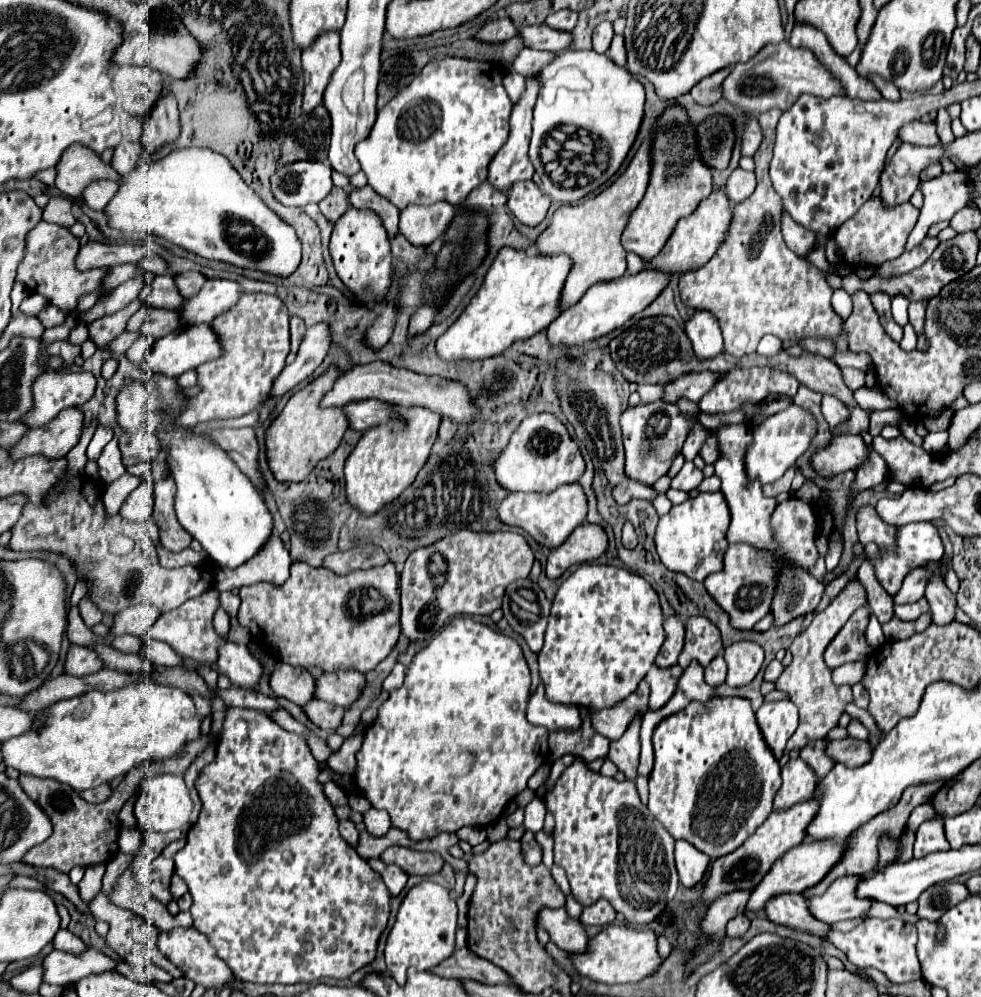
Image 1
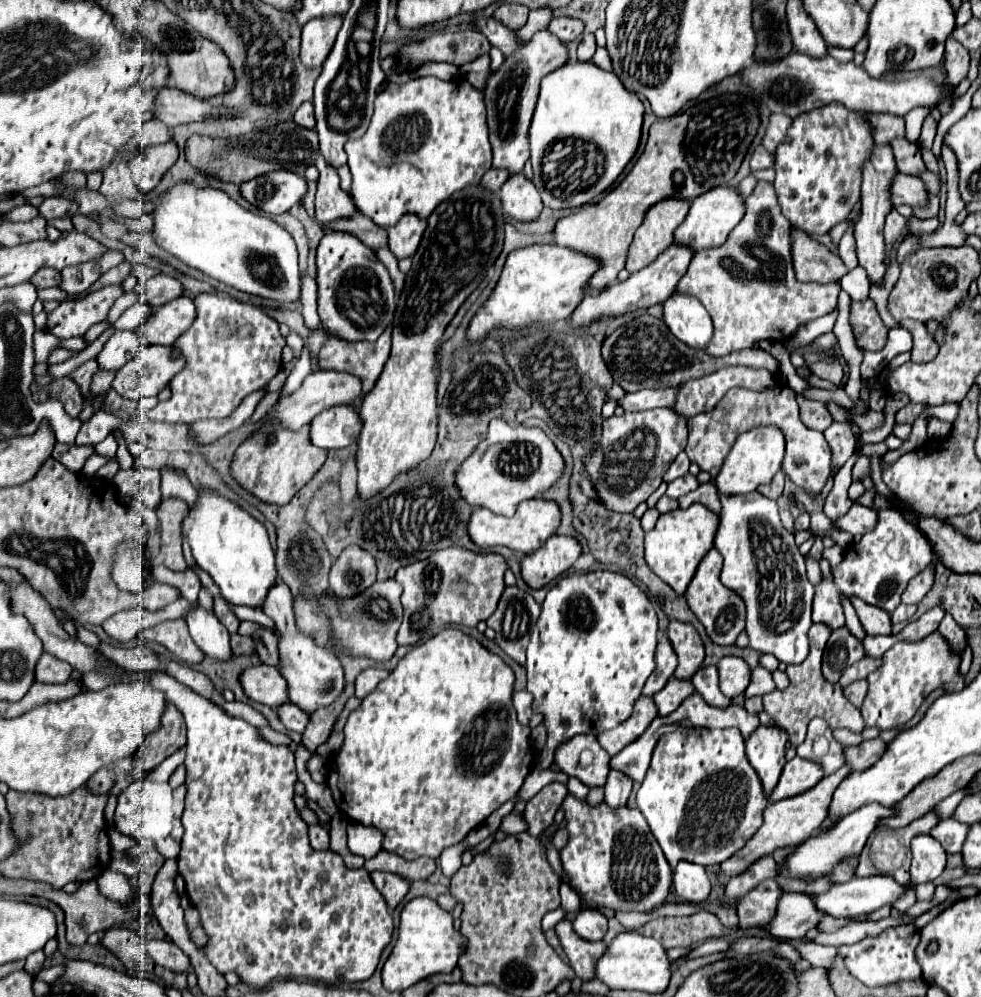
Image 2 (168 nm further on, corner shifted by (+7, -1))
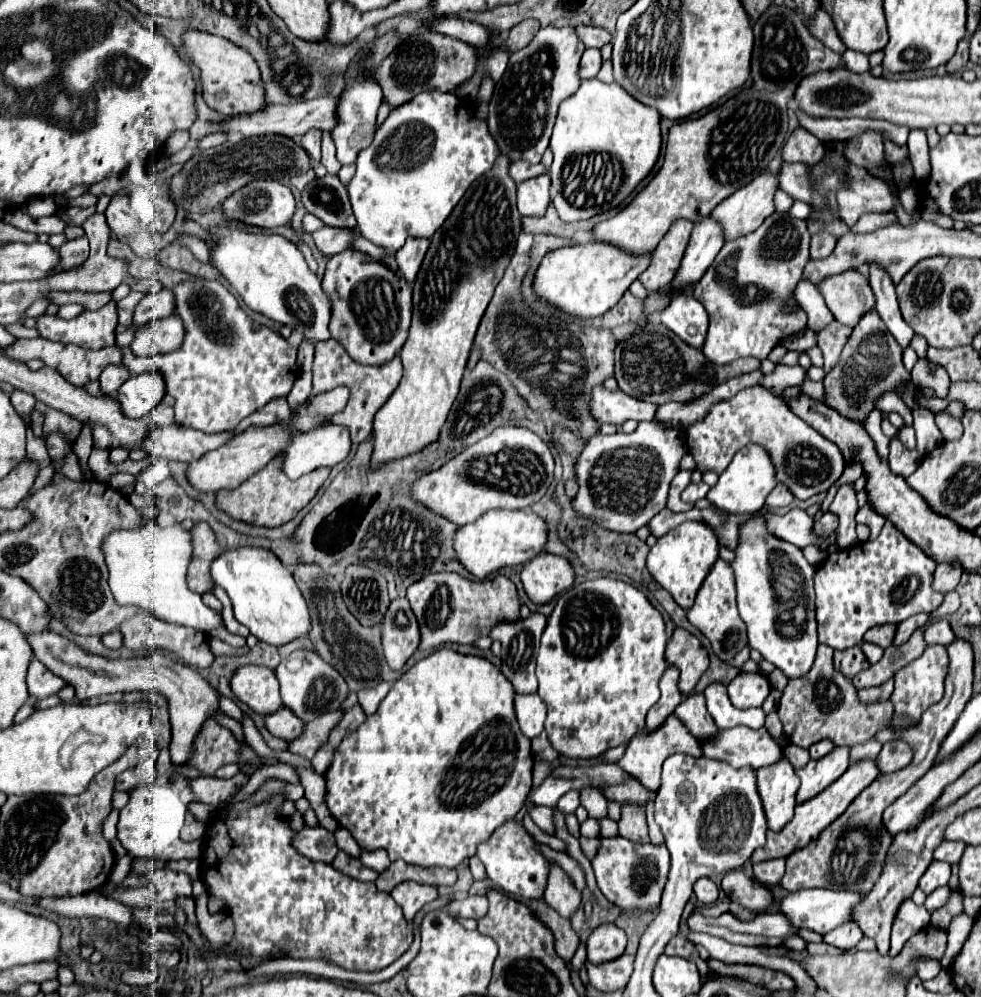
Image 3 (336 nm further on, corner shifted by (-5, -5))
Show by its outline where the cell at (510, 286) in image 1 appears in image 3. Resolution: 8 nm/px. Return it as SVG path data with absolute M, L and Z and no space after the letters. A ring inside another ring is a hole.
M587 241L583 245L569 245L545 255L535 277L535 293L577 317L599 317L619 303L631 283L649 267L653 253L635 255L605 241Z

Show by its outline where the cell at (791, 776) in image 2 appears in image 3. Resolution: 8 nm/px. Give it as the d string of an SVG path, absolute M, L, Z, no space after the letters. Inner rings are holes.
M837 747L823 759L809 761L805 767L797 769L797 775L801 779L797 803L813 799L819 791L827 789L833 781L837 781L849 767L849 751L849 747Z

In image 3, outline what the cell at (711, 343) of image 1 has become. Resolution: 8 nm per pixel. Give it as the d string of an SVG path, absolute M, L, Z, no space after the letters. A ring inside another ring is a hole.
M681 293L661 313L661 323L679 335L687 345L699 349L707 337L709 315L691 293Z

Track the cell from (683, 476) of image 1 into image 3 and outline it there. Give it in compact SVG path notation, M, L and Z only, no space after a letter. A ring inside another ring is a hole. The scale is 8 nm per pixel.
M703 481L701 483L689 483L687 489L683 491L683 501L687 503L695 503L697 499L703 499L709 491L709 485L705 485Z

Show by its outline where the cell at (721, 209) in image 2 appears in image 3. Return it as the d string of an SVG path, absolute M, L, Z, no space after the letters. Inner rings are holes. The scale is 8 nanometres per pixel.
M763 173L719 203L711 217L721 223L727 241L755 231L773 211L773 195L779 189L777 173Z

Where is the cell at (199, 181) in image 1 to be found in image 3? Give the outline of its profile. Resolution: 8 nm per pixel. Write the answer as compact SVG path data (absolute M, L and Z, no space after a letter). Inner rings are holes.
M221 223L213 237L217 239L217 247L211 253L211 265L221 271L249 309L267 319L289 325L311 343L331 339L327 329L331 319L331 299L321 289L321 281L307 267L301 251L291 241L281 235L255 233L247 227L227 223Z

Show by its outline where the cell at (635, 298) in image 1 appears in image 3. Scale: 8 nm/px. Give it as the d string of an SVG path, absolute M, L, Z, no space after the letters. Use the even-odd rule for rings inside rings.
M705 217L701 223L697 223L691 233L691 241L685 251L681 269L677 271L671 289L675 287L681 289L685 285L697 283L717 257L723 243L725 243L723 229L719 229L719 223L715 219Z

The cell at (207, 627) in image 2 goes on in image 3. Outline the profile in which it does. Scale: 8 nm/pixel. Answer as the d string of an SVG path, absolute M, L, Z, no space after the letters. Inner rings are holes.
M151 519L145 521L139 529L111 531L109 537L103 541L103 555L109 569L109 589L119 605L135 605L161 621L193 627L203 633L209 633L211 629L223 623L221 615L209 609L197 593L187 589L187 565L191 563L191 533L183 529L179 523L161 527L157 521Z

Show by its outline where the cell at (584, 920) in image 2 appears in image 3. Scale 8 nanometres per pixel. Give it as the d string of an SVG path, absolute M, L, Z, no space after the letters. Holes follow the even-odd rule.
M601 925L587 939L587 961L593 965L603 965L621 957L627 945L627 935L617 925Z

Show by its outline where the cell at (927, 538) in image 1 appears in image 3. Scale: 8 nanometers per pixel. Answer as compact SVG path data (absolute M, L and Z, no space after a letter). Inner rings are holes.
M885 521L877 539L867 543L857 543L847 549L839 549L821 561L815 571L815 607L817 607L817 629L819 643L829 645L831 649L849 649L861 643L867 629L885 623L901 623L911 615L921 611L931 613L943 603L943 595L931 589L935 573L935 561L915 547L891 521Z

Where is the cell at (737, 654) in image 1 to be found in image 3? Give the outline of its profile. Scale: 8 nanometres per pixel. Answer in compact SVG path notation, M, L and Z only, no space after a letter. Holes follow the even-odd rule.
M741 673L737 675L729 687L729 699L737 709L761 707L769 695L769 681L759 673Z

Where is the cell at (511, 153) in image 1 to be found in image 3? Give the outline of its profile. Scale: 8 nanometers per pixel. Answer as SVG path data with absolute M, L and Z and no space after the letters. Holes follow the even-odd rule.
M543 27L527 47L511 53L507 71L495 83L495 91L489 101L491 123L487 119L491 137L499 151L511 161L541 161L549 145L561 101L571 97L581 85L577 71L583 51L585 45L579 41L573 27Z

